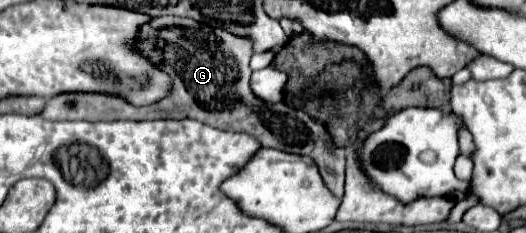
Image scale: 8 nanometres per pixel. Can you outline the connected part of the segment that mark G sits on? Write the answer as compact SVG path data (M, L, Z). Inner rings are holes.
M158 16L152 18L150 22L142 24L138 30L138 38L132 42L134 52L138 52L142 58L150 60L156 64L158 70L168 74L172 78L172 88L166 98L152 106L132 106L126 98L106 94L106 92L70 92L70 94L56 94L52 96L42 112L38 116L46 120L152 120L152 118L192 118L204 124L210 124L218 130L228 130L228 132L244 132L254 136L260 146L264 148L276 148L284 150L290 154L300 154L300 156L310 156L314 164L320 170L320 176L330 192L334 196L342 198L344 194L344 148L334 148L330 144L330 136L322 124L314 122L304 114L302 110L294 110L286 104L262 104L252 92L250 92L250 40L242 40L238 36L230 36L230 32L220 32L218 28L210 28L206 24L200 24L192 18L180 18L180 16Z

